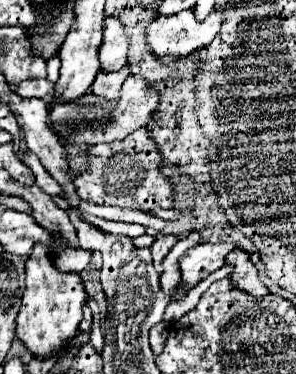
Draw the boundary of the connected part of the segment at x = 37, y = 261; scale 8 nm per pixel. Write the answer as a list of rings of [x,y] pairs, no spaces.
[[[51,233],[51,243],[35,243],[33,253],[25,265],[25,293],[21,311],[17,317],[17,337],[27,345],[33,355],[47,357],[63,349],[67,339],[77,333],[77,325],[83,317],[83,305],[87,293],[81,273],[63,273],[55,265],[55,249],[67,247],[67,241],[59,233]]]

